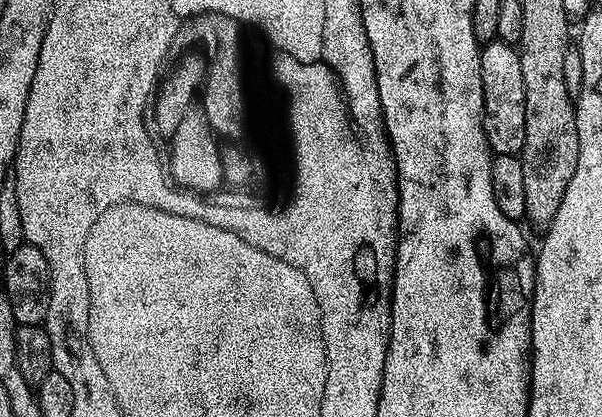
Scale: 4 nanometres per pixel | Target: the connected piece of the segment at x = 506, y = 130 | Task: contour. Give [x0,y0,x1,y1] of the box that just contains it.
[479,41,525,156]

